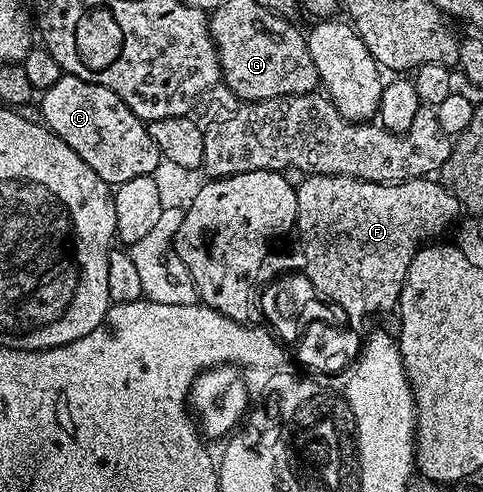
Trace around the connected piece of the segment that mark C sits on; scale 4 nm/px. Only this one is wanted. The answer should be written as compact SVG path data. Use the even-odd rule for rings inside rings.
M62 74L55 85L44 88L39 95L44 126L53 131L63 142L71 145L104 183L116 185L131 181L131 177L153 175L160 165L161 151L151 141L148 126L111 89L83 81L74 75Z

